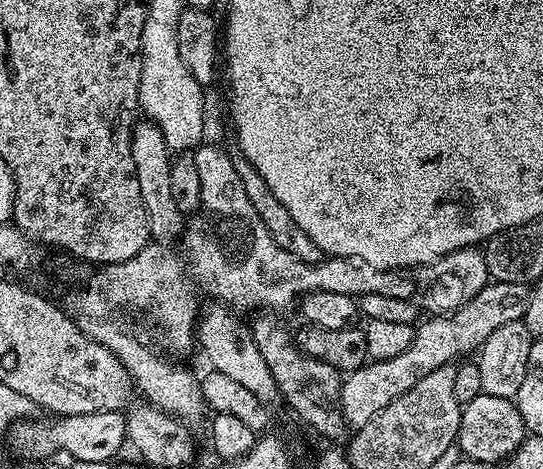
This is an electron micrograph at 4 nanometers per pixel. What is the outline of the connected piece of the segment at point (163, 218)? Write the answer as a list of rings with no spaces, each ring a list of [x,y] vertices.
[[[140,119],[132,126],[132,154],[134,155],[134,171],[138,179],[138,191],[142,191],[142,203],[146,207],[148,232],[157,242],[172,243],[180,232],[182,234],[185,232],[186,217],[181,213],[178,203],[174,203],[174,194],[170,191],[170,171],[172,170],[170,150],[162,131],[155,123]]]

